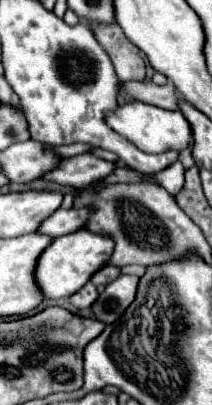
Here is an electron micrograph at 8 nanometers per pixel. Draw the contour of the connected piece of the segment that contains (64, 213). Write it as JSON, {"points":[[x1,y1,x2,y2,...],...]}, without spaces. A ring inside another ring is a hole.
{"points":[[81,207,81,209,57,209,57,213,53,213,51,217,47,217,41,227,37,229,43,235,49,235,51,239,73,233,77,229,81,229,85,225,85,221,89,219,93,207]]}

